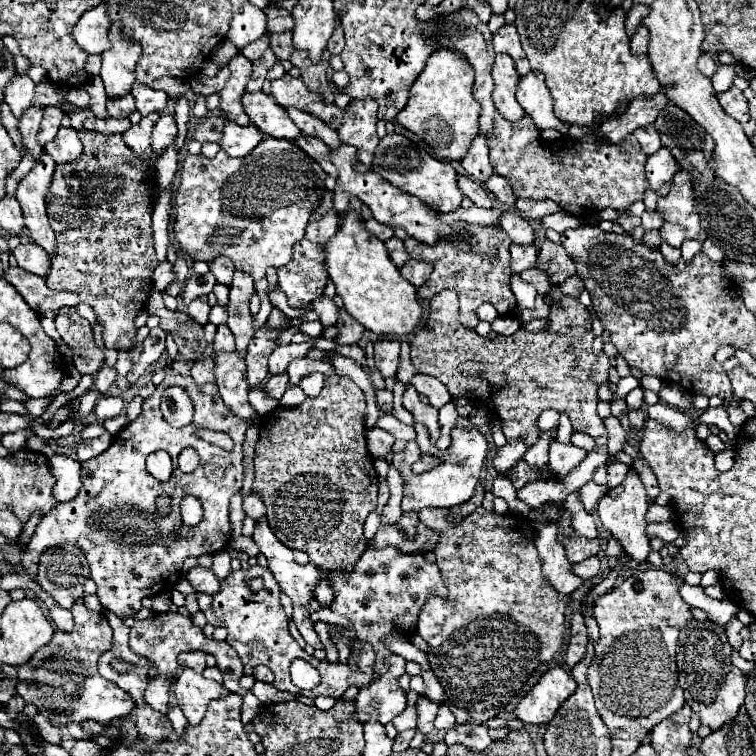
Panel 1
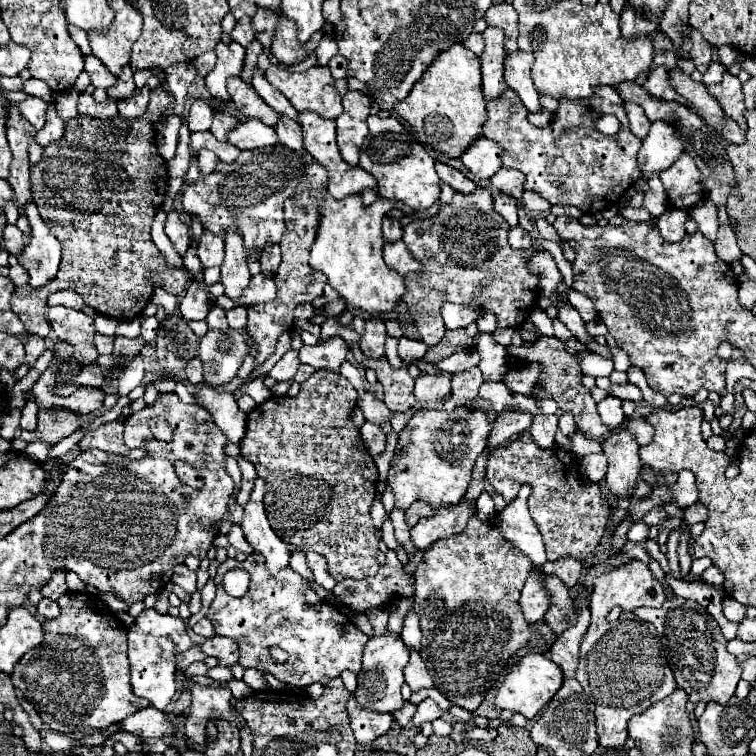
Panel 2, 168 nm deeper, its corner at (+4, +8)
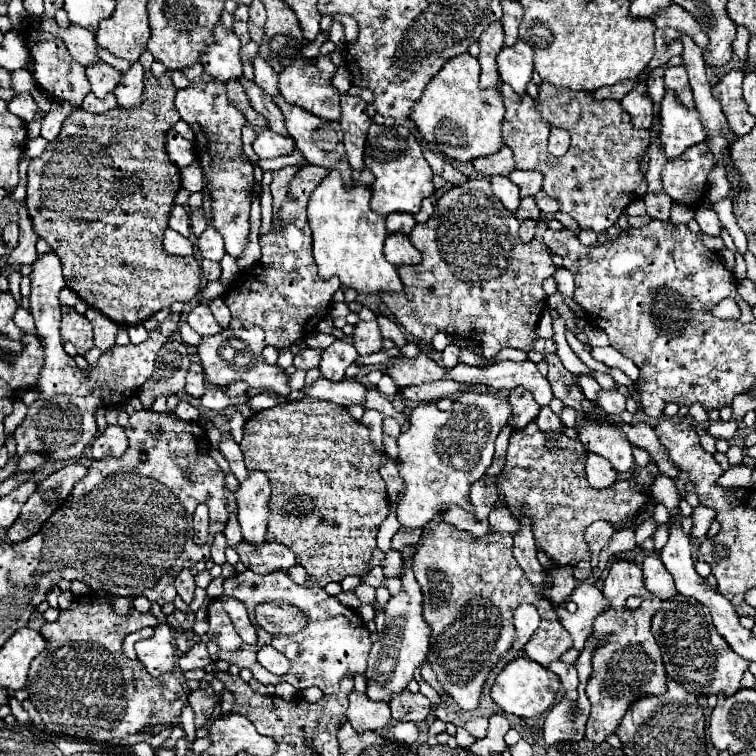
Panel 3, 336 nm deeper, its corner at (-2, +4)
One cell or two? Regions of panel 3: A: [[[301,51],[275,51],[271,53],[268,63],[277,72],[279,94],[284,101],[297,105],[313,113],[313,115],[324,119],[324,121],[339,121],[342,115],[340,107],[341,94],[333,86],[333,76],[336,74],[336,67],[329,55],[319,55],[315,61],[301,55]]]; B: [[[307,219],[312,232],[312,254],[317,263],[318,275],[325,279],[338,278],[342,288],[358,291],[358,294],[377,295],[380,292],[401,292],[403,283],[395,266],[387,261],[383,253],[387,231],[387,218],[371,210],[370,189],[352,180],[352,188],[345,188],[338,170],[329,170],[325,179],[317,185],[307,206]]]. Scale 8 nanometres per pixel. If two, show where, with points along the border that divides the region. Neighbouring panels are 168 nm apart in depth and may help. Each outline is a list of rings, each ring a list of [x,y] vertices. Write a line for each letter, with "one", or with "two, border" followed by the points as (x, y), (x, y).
A: one
B: one

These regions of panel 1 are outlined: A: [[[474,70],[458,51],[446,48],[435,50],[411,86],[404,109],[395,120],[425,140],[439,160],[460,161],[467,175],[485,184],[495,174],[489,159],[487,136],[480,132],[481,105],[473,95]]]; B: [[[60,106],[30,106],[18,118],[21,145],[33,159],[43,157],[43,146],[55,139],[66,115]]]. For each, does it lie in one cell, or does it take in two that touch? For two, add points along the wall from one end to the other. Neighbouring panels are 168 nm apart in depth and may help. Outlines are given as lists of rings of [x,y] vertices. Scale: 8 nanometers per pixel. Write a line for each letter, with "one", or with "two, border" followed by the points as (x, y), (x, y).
A: two, border (480, 132), (468, 146), (466, 154), (461, 161)
B: two, border (43, 106), (39, 128), (36, 132), (36, 139), (42, 146)

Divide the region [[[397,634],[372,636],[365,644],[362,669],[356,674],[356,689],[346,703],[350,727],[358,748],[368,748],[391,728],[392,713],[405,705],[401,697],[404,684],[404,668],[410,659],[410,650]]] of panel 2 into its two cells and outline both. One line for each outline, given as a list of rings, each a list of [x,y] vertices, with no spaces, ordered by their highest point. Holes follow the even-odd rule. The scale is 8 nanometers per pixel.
[[[397,634],[372,636],[365,644],[362,655],[362,669],[356,674],[356,689],[352,697],[363,709],[375,713],[390,713],[402,709],[405,705],[401,697],[401,686],[404,684],[404,668],[410,659],[410,650]]]
[[[352,696],[346,703],[346,709],[358,748],[368,748],[376,739],[392,729],[392,714],[363,709]]]

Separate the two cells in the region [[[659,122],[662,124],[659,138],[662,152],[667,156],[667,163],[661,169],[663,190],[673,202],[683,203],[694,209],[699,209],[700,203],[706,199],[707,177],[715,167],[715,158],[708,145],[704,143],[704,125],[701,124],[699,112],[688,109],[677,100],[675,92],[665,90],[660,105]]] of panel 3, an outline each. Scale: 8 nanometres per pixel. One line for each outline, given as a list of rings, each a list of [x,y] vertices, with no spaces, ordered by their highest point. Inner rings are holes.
[[[665,90],[659,120],[662,124],[659,133],[662,152],[668,160],[680,157],[688,147],[705,141],[704,125],[701,124],[699,112],[681,104],[675,92]]]
[[[697,143],[673,160],[667,160],[667,163],[661,169],[661,182],[663,190],[673,202],[683,203],[694,209],[699,209],[700,203],[706,199],[707,177],[711,169],[715,167],[715,158],[706,143]]]

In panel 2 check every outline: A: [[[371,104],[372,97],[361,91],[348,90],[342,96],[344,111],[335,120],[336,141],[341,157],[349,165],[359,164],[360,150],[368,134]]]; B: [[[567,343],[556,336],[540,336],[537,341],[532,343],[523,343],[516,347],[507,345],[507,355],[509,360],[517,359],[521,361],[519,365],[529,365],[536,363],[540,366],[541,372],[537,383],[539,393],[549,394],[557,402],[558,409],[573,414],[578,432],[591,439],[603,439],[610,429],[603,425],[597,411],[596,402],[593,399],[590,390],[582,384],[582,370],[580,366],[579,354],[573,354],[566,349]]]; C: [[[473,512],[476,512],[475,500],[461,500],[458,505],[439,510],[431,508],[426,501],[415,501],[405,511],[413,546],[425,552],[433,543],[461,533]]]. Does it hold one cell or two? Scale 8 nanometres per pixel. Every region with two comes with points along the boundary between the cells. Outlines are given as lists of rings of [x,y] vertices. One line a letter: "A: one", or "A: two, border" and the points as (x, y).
A: one
B: one
C: two, border (436, 510), (430, 516), (420, 518), (410, 527)

